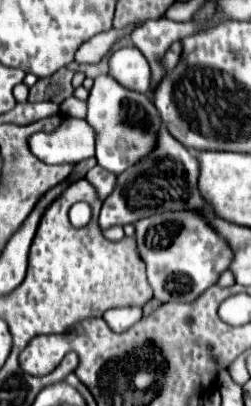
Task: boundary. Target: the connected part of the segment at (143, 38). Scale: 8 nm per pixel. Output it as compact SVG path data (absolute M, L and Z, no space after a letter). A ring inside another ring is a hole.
M160 19L160 21L146 21L142 27L138 27L130 37L134 41L134 45L146 55L150 67L152 67L152 87L148 91L148 95L152 97L154 87L158 83L158 79L162 79L166 75L166 69L162 67L162 55L170 49L170 45L174 41L180 41L182 37L192 35L194 31L200 31L200 23L174 23L168 19Z

